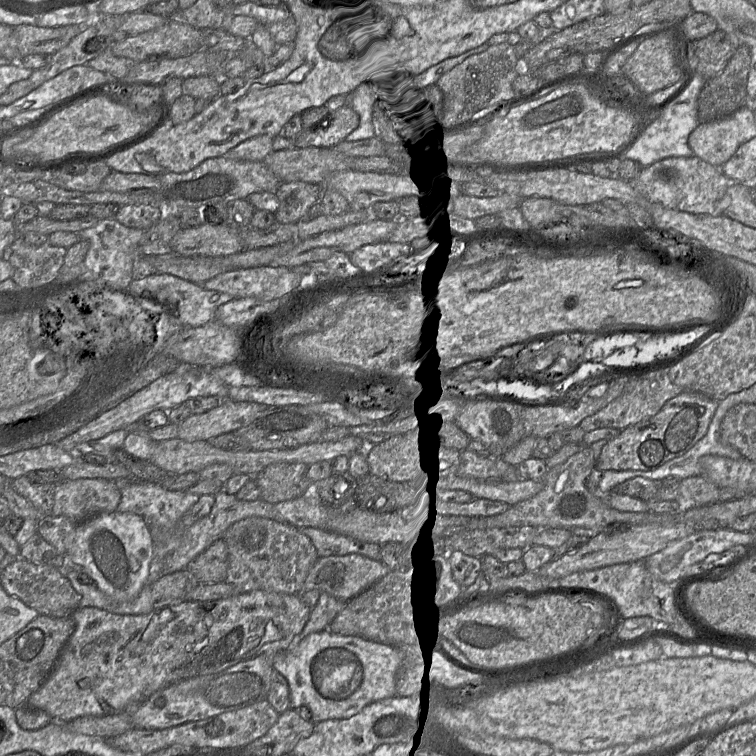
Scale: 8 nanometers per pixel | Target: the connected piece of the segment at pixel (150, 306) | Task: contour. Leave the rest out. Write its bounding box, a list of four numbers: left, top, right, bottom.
[127,273,234,327]

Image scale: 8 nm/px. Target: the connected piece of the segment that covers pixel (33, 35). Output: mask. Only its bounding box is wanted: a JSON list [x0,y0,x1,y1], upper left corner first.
[13,24,84,57]

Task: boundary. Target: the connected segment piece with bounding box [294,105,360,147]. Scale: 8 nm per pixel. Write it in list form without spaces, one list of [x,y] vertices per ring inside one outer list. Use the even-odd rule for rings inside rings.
[[[344,105],[322,120],[322,125],[303,130],[294,147],[335,147],[360,126],[360,115],[353,106]]]

